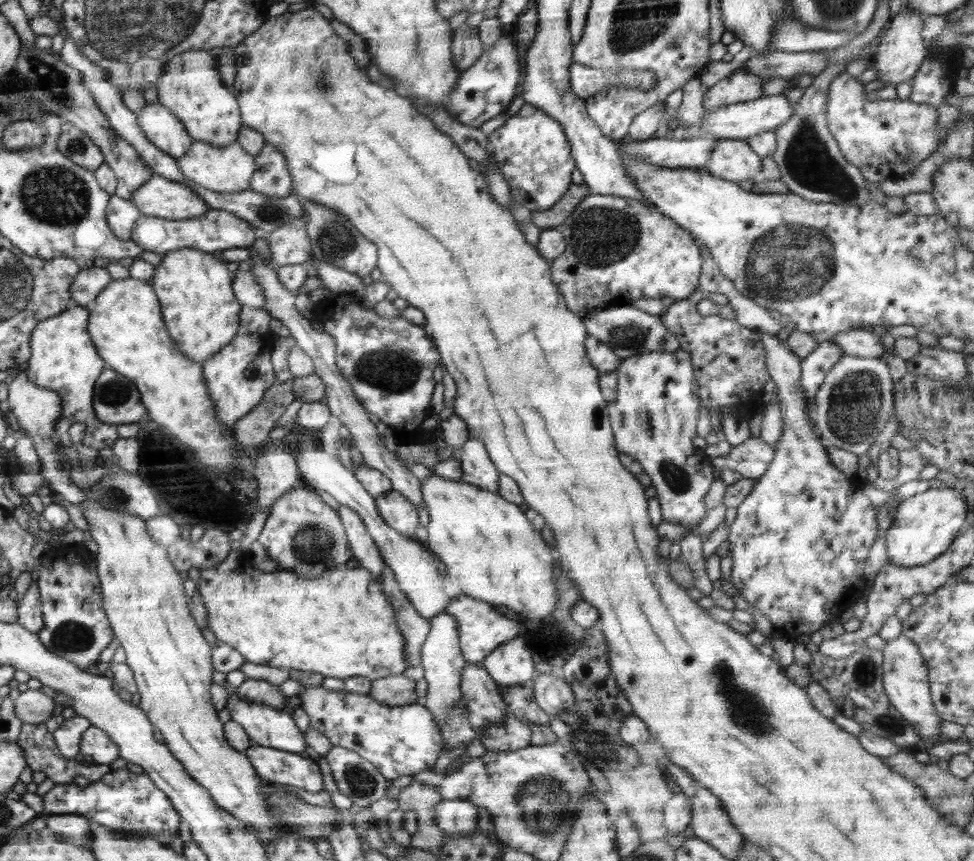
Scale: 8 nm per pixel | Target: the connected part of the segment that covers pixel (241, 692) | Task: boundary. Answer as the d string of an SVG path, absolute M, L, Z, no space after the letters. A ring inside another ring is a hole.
M245 678L237 688L238 696L244 701L268 705L275 709L286 706L286 696L274 685L265 680Z

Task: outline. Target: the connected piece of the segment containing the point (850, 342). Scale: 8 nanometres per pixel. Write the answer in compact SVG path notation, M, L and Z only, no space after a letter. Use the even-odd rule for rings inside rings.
M862 328L840 332L831 341L842 350L842 353L852 356L864 358L882 357L885 352L881 338Z

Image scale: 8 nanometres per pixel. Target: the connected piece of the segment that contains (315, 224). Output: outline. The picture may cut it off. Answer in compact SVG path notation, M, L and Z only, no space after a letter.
M300 197L300 202L302 202L304 212L308 216L307 234L312 246L312 257L368 280L370 272L378 265L379 251L376 244L360 234L352 221L336 209L304 197Z

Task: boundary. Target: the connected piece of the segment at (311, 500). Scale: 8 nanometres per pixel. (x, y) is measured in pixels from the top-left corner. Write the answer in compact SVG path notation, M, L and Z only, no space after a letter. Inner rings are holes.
M300 484L294 490L284 493L276 499L257 540L264 546L268 556L272 560L276 560L280 567L278 570L292 571L292 573L304 574L304 576L320 576L326 571L343 568L346 562L353 558L348 536L346 536L339 514L312 488L304 484Z

